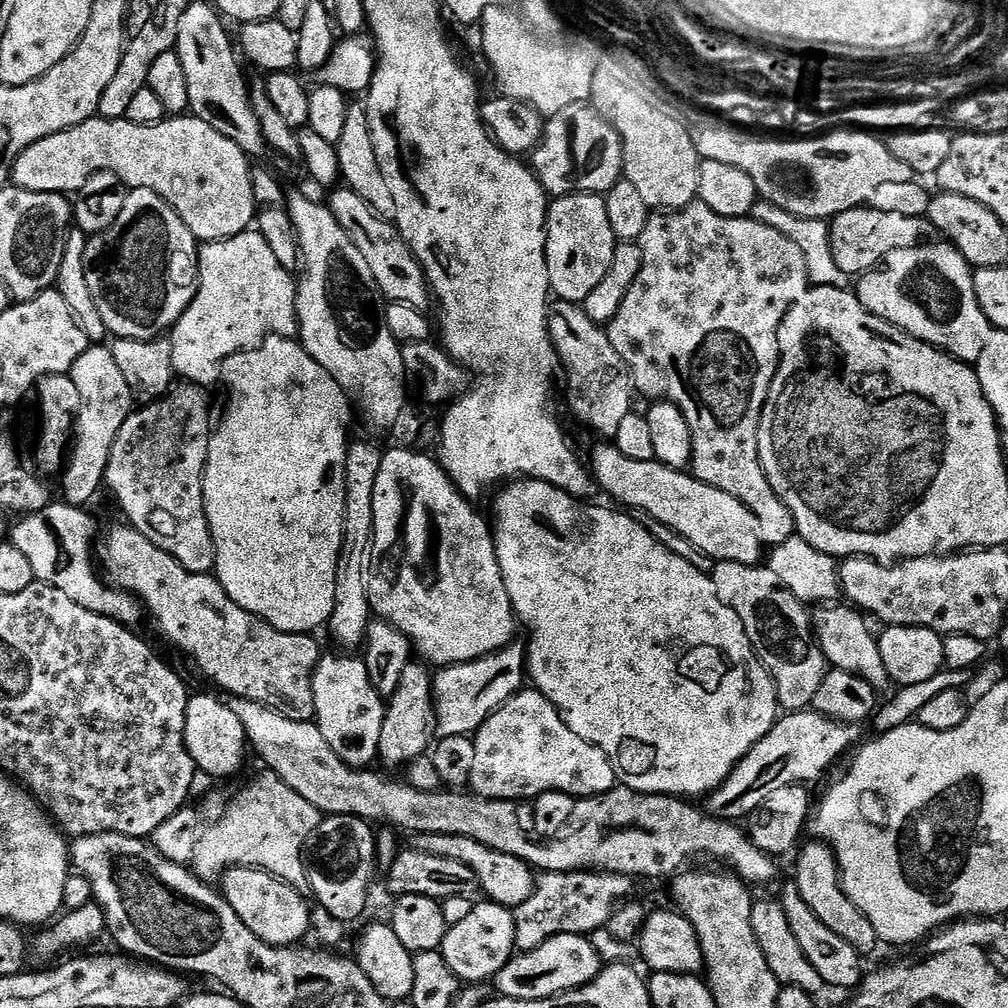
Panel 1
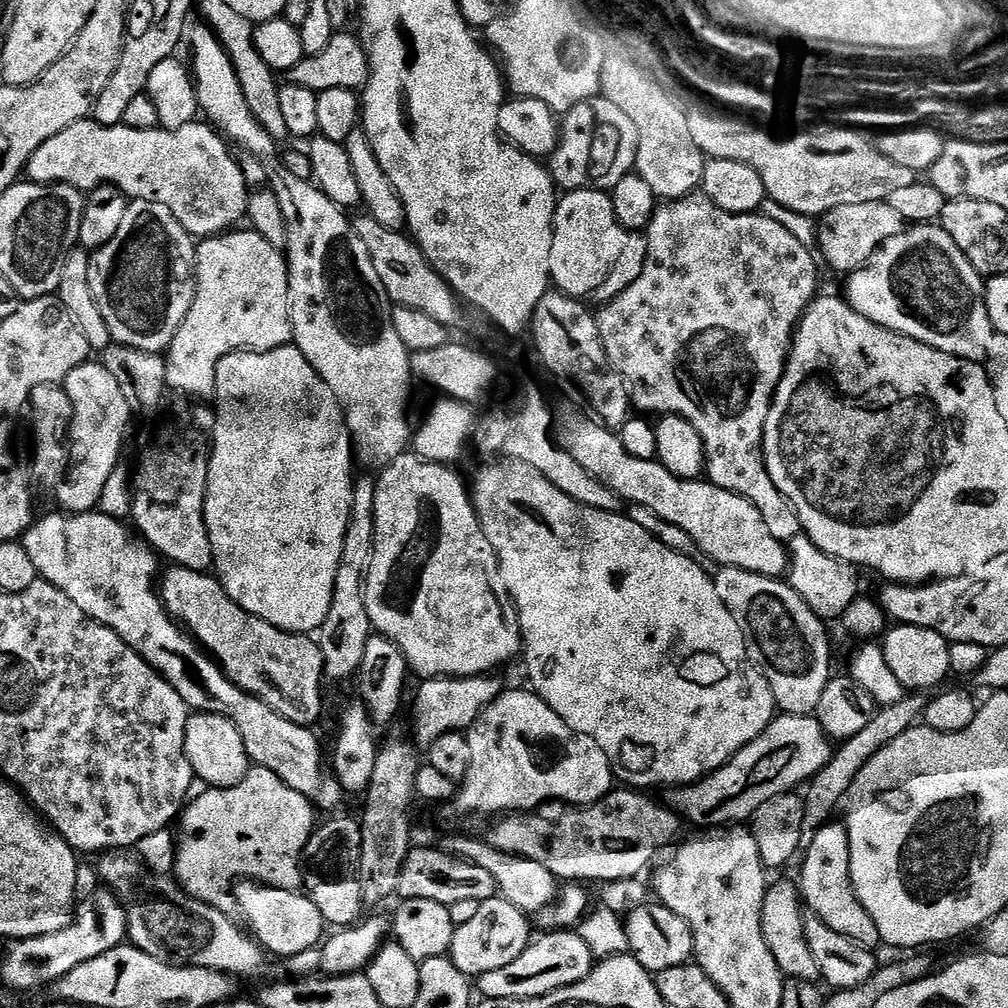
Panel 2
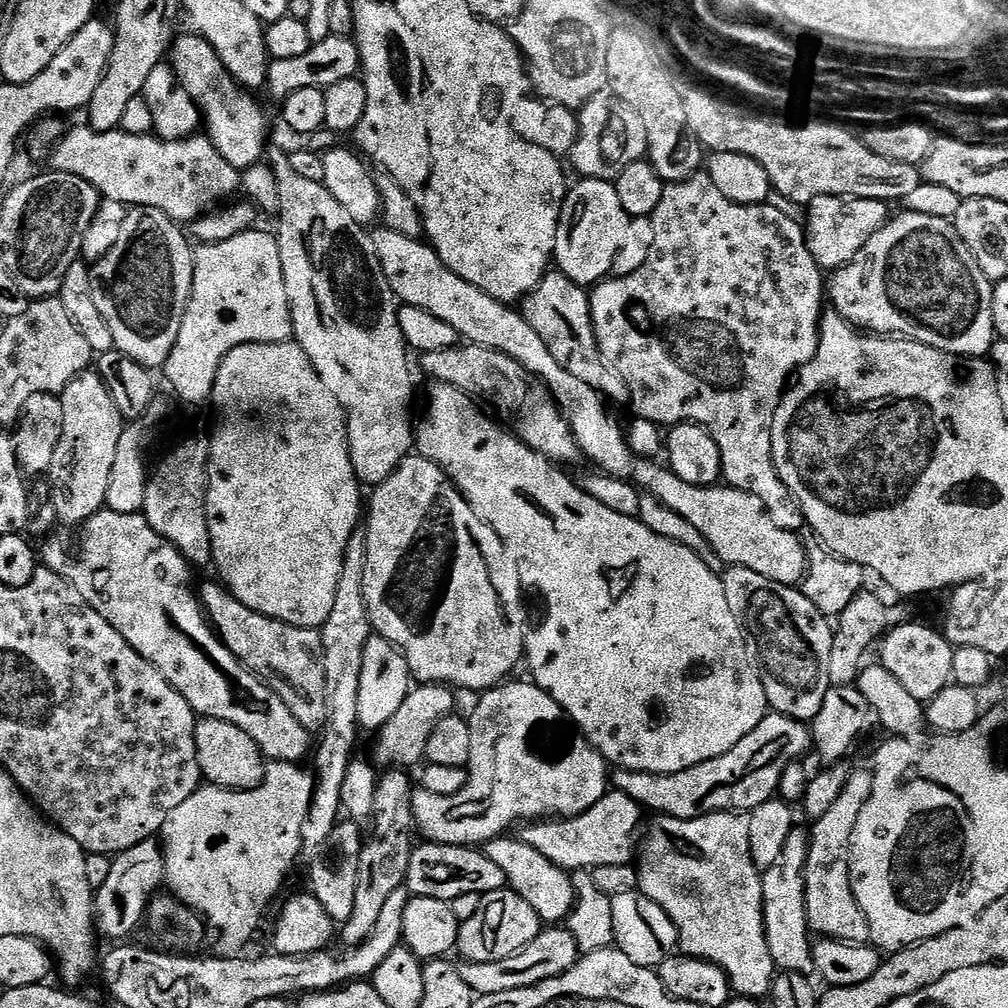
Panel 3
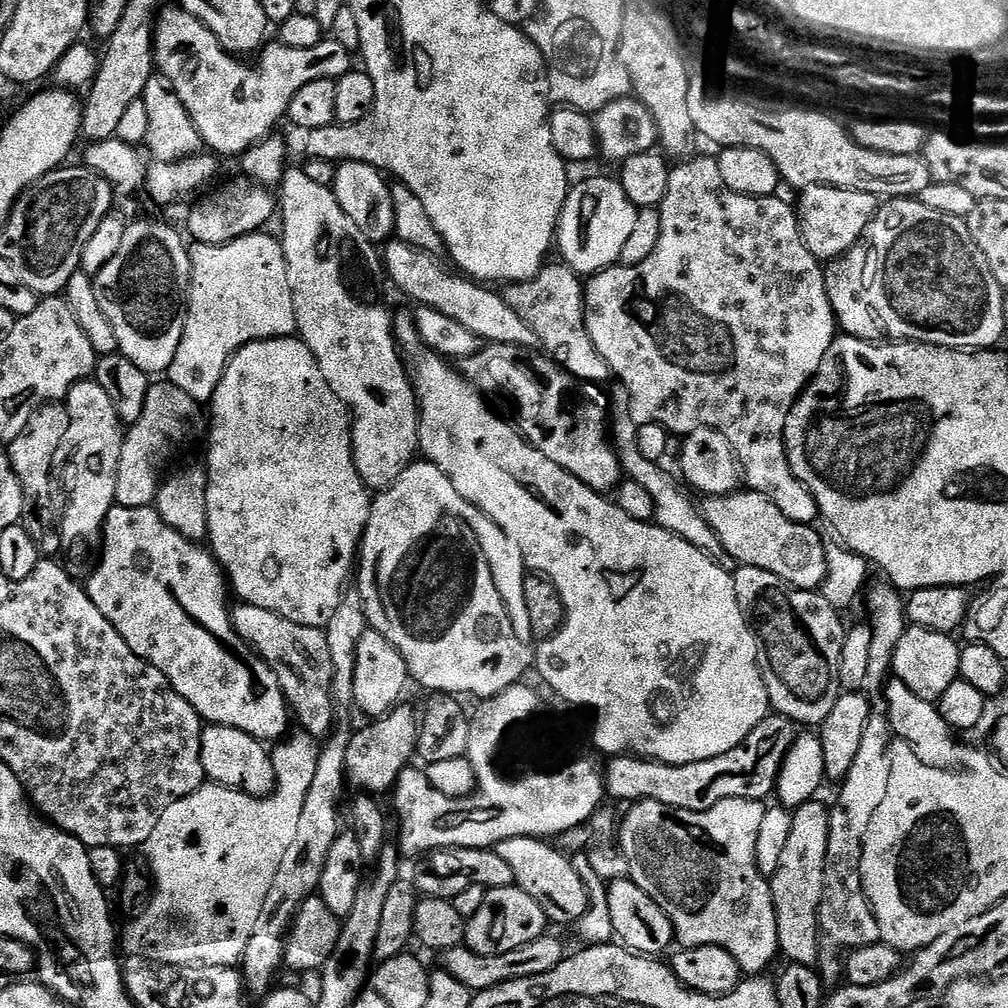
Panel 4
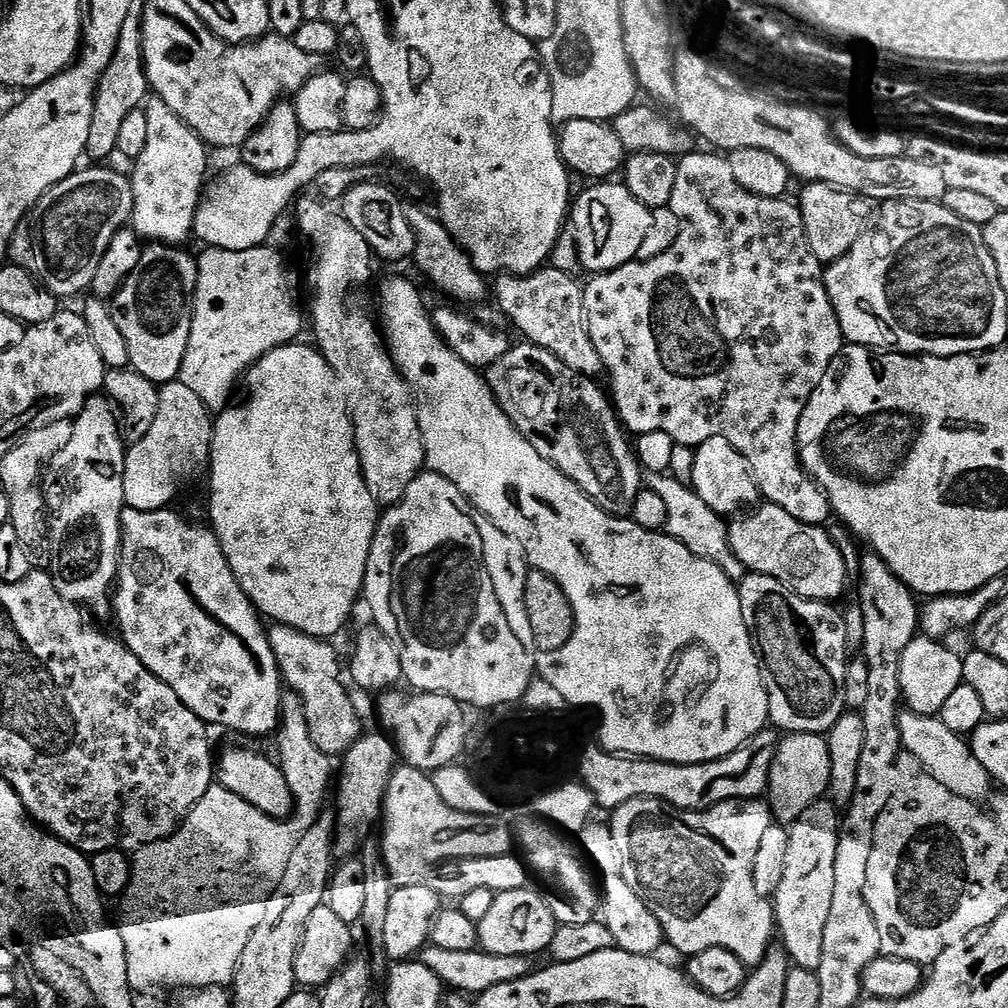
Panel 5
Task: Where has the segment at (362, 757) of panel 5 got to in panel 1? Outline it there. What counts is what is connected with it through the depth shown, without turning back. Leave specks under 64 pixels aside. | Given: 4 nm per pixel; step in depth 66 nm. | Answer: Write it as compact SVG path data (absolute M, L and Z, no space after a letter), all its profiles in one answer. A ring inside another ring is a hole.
M519 642L507 644L502 650L478 660L439 669L432 684L435 735L440 740L471 737L507 700L521 691L525 684L526 648Z

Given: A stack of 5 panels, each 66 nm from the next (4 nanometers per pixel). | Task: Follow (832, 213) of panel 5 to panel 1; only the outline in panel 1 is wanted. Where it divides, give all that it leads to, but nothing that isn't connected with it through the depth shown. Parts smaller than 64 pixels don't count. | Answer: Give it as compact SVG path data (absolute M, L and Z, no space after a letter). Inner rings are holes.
M871 206L845 208L842 214L832 217L828 240L832 243L834 262L850 278L859 278L883 265L891 252L917 247L930 232L927 219L917 216L886 214Z

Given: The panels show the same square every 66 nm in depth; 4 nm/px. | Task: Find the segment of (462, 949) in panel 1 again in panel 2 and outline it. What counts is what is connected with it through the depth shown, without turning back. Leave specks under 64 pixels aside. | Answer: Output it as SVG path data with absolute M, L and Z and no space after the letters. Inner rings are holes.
M503 898L485 900L470 922L457 927L452 939L450 959L459 972L469 978L478 978L490 970L502 970L502 966L510 966L518 954L528 949L528 920L525 913L518 911Z

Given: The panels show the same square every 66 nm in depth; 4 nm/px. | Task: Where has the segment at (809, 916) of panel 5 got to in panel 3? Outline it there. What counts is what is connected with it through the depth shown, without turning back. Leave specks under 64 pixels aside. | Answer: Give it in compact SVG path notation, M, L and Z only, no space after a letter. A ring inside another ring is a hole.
M803 827L793 828L790 838L780 855L780 861L763 873L764 882L764 929L772 960L777 969L786 972L811 973L816 967L812 957L813 941L808 940L808 906L804 893L804 870L808 866L810 836Z

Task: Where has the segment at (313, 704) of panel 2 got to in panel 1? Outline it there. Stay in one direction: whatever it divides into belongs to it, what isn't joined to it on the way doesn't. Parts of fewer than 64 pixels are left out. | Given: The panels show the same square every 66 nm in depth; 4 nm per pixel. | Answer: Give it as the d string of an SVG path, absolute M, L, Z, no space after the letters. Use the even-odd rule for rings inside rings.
M123 527L110 529L98 540L98 564L102 572L104 567L103 575L109 585L135 597L146 609L147 615L148 612L152 615L157 630L178 651L185 652L200 667L201 674L210 683L217 684L222 691L229 692L232 696L240 696L236 698L244 702L275 706L288 714L312 712L312 675L316 672L316 665L320 663L322 655L322 649L316 645L315 635L279 632L264 621L257 620L250 613L243 612L228 597L215 575L188 572L174 557L158 550L136 528Z

